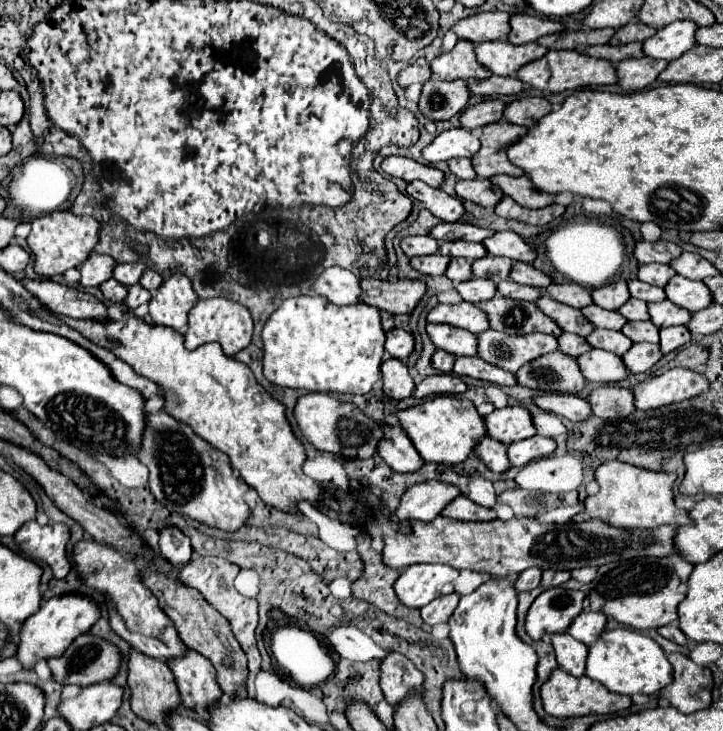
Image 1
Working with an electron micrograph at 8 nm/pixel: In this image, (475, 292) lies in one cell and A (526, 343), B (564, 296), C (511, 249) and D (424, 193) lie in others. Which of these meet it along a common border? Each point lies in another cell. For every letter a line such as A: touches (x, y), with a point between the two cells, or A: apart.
A: apart
B: apart
C: apart
D: apart

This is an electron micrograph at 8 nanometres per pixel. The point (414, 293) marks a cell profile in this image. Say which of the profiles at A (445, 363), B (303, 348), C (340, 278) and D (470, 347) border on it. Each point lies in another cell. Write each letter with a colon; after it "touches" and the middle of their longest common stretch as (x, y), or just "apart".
A: apart
B: touches (370, 304)
C: touches (362, 289)
D: apart

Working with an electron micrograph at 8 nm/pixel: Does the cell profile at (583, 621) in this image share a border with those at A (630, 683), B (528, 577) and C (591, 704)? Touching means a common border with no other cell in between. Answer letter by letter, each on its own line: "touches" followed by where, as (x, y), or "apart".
A: touches (596, 639)
B: apart
C: apart

